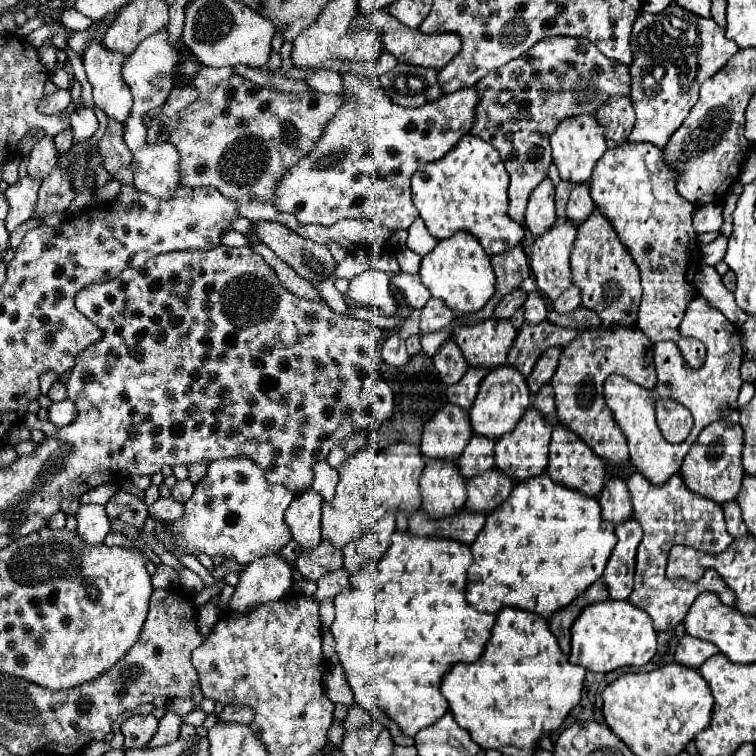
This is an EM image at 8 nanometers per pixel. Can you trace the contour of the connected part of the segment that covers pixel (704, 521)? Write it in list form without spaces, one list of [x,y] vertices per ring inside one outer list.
[[[635,472],[627,480],[627,488],[631,492],[631,504],[633,504],[633,518],[641,524],[643,528],[643,540],[637,548],[637,572],[635,572],[635,588],[629,596],[629,602],[643,612],[647,612],[653,620],[653,628],[657,632],[669,632],[675,630],[677,624],[681,624],[695,602],[695,598],[701,592],[713,592],[719,596],[723,604],[735,604],[735,594],[723,584],[723,579],[708,568],[699,582],[689,582],[681,580],[667,580],[665,578],[665,566],[667,566],[667,556],[671,546],[683,544],[691,546],[697,550],[703,550],[707,554],[721,554],[723,550],[729,548],[733,542],[731,534],[725,528],[725,518],[723,518],[723,508],[707,498],[701,498],[693,494],[681,480],[679,474],[671,476],[665,486],[653,486],[647,482],[639,472]]]

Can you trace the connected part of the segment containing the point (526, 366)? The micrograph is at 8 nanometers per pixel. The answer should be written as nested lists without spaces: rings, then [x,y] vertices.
[[[547,320],[537,326],[523,324],[517,332],[507,364],[519,370],[523,376],[529,376],[535,362],[547,348],[553,348],[553,346],[565,348],[567,344],[571,344],[571,340],[575,340],[575,336],[579,336],[579,332],[581,330],[575,330],[575,328],[561,328],[561,326],[549,324]]]

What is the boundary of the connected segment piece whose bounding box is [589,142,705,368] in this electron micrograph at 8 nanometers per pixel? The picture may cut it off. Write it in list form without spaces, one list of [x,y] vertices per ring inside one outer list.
[[[625,142],[609,146],[595,166],[589,192],[597,210],[611,220],[619,242],[631,252],[641,272],[641,306],[637,326],[657,344],[673,340],[681,356],[691,368],[701,368],[705,362],[705,346],[695,338],[679,336],[679,324],[687,304],[697,294],[693,276],[701,264],[699,240],[691,226],[693,206],[675,190],[675,172],[663,164],[663,150],[653,144]]]

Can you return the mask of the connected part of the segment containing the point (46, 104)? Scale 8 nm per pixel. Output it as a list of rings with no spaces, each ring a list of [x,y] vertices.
[[[55,90],[53,94],[43,96],[43,100],[39,102],[37,108],[41,114],[59,114],[69,106],[69,102],[71,102],[69,90]]]

